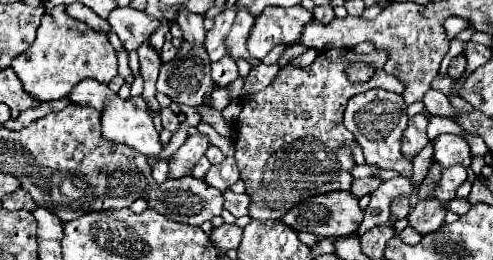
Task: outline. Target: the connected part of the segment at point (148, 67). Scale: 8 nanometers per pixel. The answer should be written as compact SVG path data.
M145 39L141 43L141 47L137 49L139 55L139 71L141 77L145 79L145 89L143 89L143 97L149 103L151 111L159 111L159 103L155 101L155 83L157 83L157 75L159 75L159 67L161 67L161 59L157 55L157 51L149 45L149 39Z

